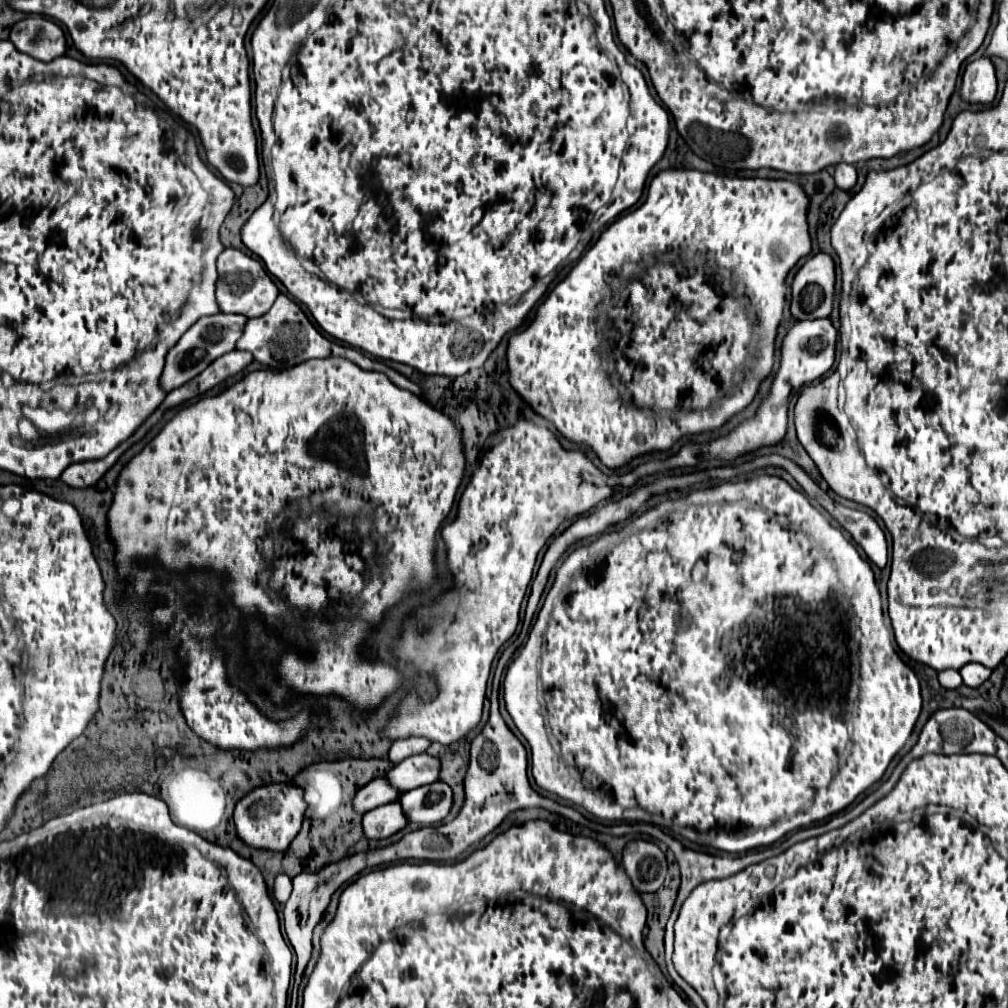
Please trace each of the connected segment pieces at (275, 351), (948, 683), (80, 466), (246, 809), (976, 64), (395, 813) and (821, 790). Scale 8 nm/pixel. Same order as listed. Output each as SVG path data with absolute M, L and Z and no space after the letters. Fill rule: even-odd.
M279 295L277 301L273 303L271 311L265 313L263 317L257 317L257 319L249 319L247 325L245 325L245 331L241 335L241 339L237 341L237 349L243 349L243 351L251 351L253 357L261 363L261 365L267 365L271 369L285 369L285 367L295 367L303 361L309 361L309 359L315 359L315 357L345 357L349 361L353 361L355 365L359 365L361 369L367 369L367 371L381 371L385 373L397 387L403 387L403 389L409 389L411 393L417 393L421 395L421 387L415 385L413 381L409 381L407 377L403 377L401 373L397 373L395 369L387 367L385 363L377 361L377 359L371 359L363 353L355 353L353 347L347 347L347 345L341 345L333 339L327 339L325 335L321 335L313 323L307 319L307 315L303 313L303 309L287 295Z
M945 669L939 673L939 683L945 687L945 689L957 689L963 685L963 679L959 675L959 671L953 671L953 669Z
M107 457L95 461L73 463L63 471L63 483L69 487L89 487L95 485L107 473Z
M275 783L275 785L257 787L235 805L235 813L233 813L235 831L237 837L253 849L285 851L291 845L291 841L297 837L305 811L307 811L307 803L303 799L301 787L293 783L283 783L283 785Z
M989 57L971 61L965 67L961 95L969 103L993 103L997 95L997 73Z
M393 801L363 815L363 831L367 839L387 839L401 831L409 821L401 811L401 803Z
M761 475L747 481L737 483L725 481L711 489L691 491L683 499L665 501L659 507L647 511L645 515L633 517L614 532L603 533L591 545L575 547L567 554L563 565L557 569L552 588L531 629L527 644L520 649L521 653L507 669L503 689L509 715L513 717L521 735L531 745L531 773L537 785L549 793L563 797L575 807L587 809L595 817L609 821L653 823L663 829L669 829L673 835L681 835L699 845L715 847L718 851L744 854L749 849L771 846L788 833L809 827L812 823L823 821L849 807L857 795L865 793L873 783L877 783L883 777L895 753L909 739L915 721L921 713L919 679L915 671L909 665L905 665L901 657L893 651L891 635L883 619L880 592L876 580L873 579L871 567L867 565L867 561L861 559L855 545L847 540L839 529L833 529L829 521L819 511L815 511L813 505L807 503L807 497L795 491L781 477ZM753 619L765 619L765 637L763 633L757 635L757 629L761 627L757 625L751 627L753 629L753 651L751 651L751 647L743 649L741 645L743 635L733 633L733 629L751 623ZM821 663L829 663L827 695L819 695L821 689L817 689L821 685L821 671L823 671ZM809 727L849 727L851 741L847 743L847 747L829 749L823 747L821 741L815 743L809 739ZM797 739L807 739L809 743L807 761L803 759L805 747L797 747L795 743Z

